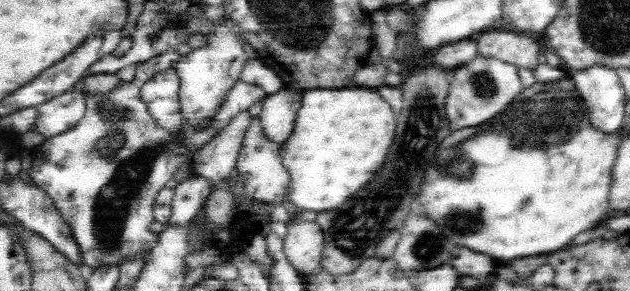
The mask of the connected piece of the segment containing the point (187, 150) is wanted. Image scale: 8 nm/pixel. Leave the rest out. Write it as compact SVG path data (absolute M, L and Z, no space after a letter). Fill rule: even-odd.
M170 50L140 63L132 80L120 80L120 84L103 96L84 92L82 120L74 128L45 139L41 145L27 152L31 155L32 167L24 179L52 197L56 210L60 210L60 215L72 227L83 264L94 269L106 265L119 266L128 255L148 251L144 256L145 265L158 240L158 234L152 233L149 227L156 221L152 207L158 191L172 180L181 165L190 165L191 155L207 145L234 115L248 111L252 104L267 97L261 87L236 82L224 96L224 104L212 118L212 124L195 130L184 122L182 136L174 136L153 120L139 92L141 86L155 74L168 68L174 69L180 57L176 51ZM104 100L125 115L119 119L106 119L98 109ZM115 131L122 133L122 146L110 156L97 152L95 144Z

